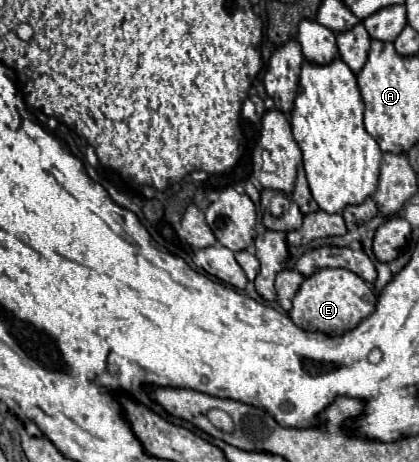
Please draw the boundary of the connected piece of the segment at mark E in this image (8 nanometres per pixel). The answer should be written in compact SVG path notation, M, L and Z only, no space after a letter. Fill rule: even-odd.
M319 269L317 273L313 273L313 277L307 277L301 283L293 299L293 309L289 311L289 317L301 329L323 331L323 333L343 333L347 329L353 329L363 317L373 313L375 301L377 301L375 291L371 291L371 287L353 271Z

